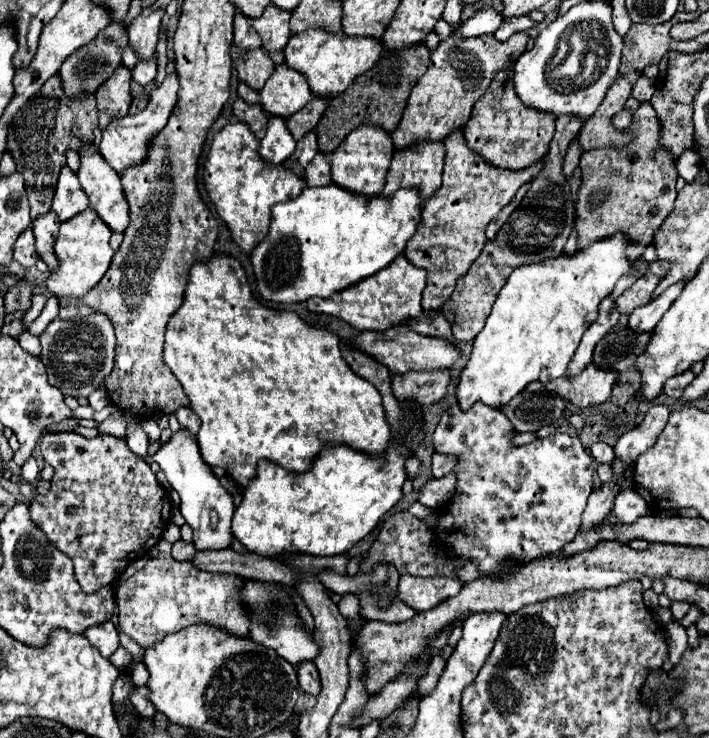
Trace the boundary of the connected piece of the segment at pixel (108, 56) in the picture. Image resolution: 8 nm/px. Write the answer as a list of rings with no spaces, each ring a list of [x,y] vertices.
[[[112,22],[108,28],[98,32],[94,40],[84,44],[84,48],[72,52],[72,56],[68,56],[68,60],[64,60],[64,64],[58,70],[64,94],[68,98],[78,98],[84,92],[96,94],[96,90],[104,84],[104,80],[108,80],[108,76],[112,76],[112,72],[122,64],[122,50],[126,48],[126,44],[128,44],[126,26],[120,22]]]

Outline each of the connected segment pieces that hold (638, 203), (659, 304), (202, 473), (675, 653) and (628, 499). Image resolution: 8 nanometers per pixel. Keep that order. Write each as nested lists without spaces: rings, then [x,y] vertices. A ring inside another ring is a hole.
[[[650,102],[640,104],[634,112],[630,126],[626,128],[628,134],[634,136],[632,144],[622,148],[594,148],[582,152],[580,170],[582,170],[582,184],[578,190],[576,202],[576,232],[578,244],[576,250],[588,248],[592,240],[614,236],[614,232],[628,232],[638,246],[648,246],[654,242],[656,230],[662,226],[664,218],[672,212],[676,200],[676,162],[672,160],[668,150],[662,150],[660,140],[660,122]],[[596,190],[606,190],[606,202],[590,208],[588,196]]]
[[[674,284],[670,286],[666,292],[662,292],[656,300],[636,308],[630,316],[628,316],[628,328],[634,332],[652,332],[654,326],[660,322],[660,318],[664,316],[664,312],[672,306],[672,302],[678,298],[678,294],[682,292],[684,286]]]
[[[178,430],[154,456],[146,456],[146,462],[156,462],[160,470],[166,474],[168,484],[178,492],[180,496],[180,512],[186,518],[186,524],[194,532],[192,544],[198,550],[226,550],[232,546],[232,514],[234,504],[232,496],[222,488],[222,484],[212,474],[212,468],[202,460],[198,444],[192,436],[188,436],[184,430]]]
[[[668,622],[666,626],[666,640],[668,640],[668,646],[670,646],[670,660],[674,666],[678,666],[680,662],[680,656],[684,654],[684,650],[688,648],[688,638],[686,638],[686,630],[676,622]]]
[[[626,488],[624,492],[620,492],[616,496],[616,504],[614,504],[614,514],[618,520],[632,524],[636,522],[640,516],[650,514],[650,508],[646,504],[646,500],[634,490],[634,488]]]

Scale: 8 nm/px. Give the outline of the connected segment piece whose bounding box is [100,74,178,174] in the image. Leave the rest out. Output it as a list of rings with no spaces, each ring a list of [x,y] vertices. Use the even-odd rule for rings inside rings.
[[[172,74],[172,76],[166,76],[166,80],[162,82],[160,88],[152,90],[150,102],[148,102],[148,106],[140,114],[136,114],[136,116],[124,116],[120,120],[112,120],[110,126],[102,132],[100,154],[104,156],[104,160],[118,174],[124,174],[126,168],[136,166],[136,164],[140,164],[140,162],[144,162],[148,158],[150,140],[156,138],[158,132],[166,126],[166,122],[168,122],[168,118],[172,114],[172,108],[176,106],[176,100],[178,100],[178,78],[176,78],[176,74]]]

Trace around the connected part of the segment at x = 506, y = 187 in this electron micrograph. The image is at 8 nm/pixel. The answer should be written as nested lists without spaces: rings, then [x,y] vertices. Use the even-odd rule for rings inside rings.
[[[452,132],[446,140],[446,164],[442,174],[440,190],[422,204],[422,222],[416,228],[416,236],[408,240],[404,256],[418,268],[428,272],[428,284],[422,296],[424,312],[438,312],[444,302],[454,292],[456,280],[468,272],[472,262],[478,258],[486,244],[486,228],[496,218],[496,214],[512,200],[516,190],[530,182],[544,162],[536,162],[520,172],[502,170],[486,164],[478,154],[474,154],[462,136],[462,132]]]

